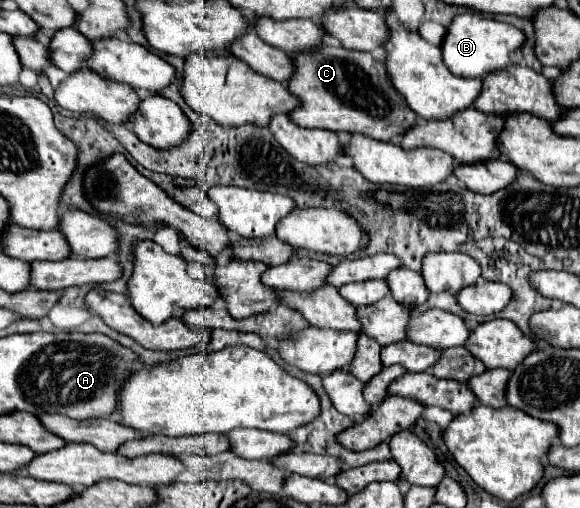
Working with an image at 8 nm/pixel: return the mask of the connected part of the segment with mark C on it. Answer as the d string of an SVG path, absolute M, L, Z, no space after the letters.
M321 46L311 54L297 54L295 66L297 70L287 88L301 100L301 106L293 110L291 116L293 122L303 128L359 132L375 140L391 142L417 124L415 112L411 112L403 96L395 92L385 64L375 62L369 52Z

